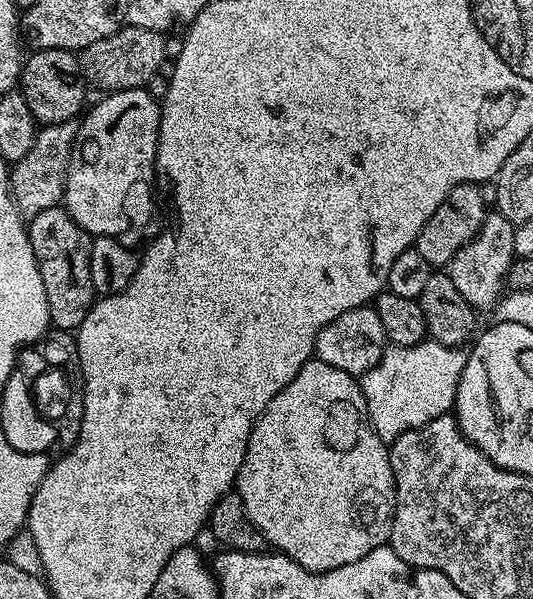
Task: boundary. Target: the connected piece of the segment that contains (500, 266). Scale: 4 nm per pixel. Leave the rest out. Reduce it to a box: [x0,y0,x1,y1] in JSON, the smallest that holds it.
[447,210,515,310]

